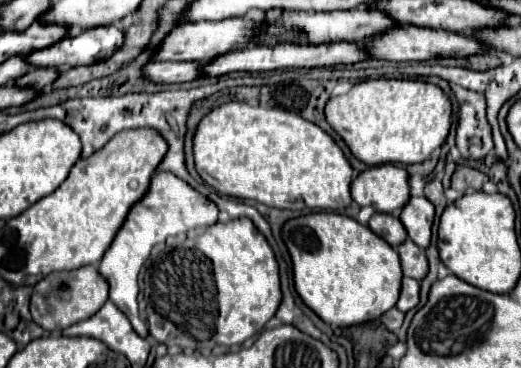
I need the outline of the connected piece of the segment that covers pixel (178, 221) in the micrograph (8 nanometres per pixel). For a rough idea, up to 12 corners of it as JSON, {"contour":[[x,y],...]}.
{"contour":[[171,172],[145,200],[99,262],[109,300],[139,336],[137,274],[151,248],[215,224],[219,210]]}

